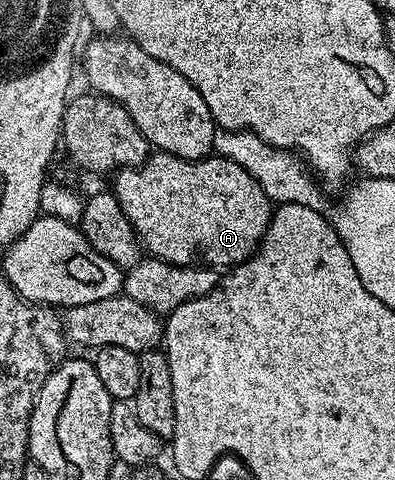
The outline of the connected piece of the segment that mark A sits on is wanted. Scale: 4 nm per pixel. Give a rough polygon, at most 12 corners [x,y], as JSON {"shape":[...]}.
{"shape":[[153,152],[110,186],[153,258],[256,254],[273,202],[238,163]]}

